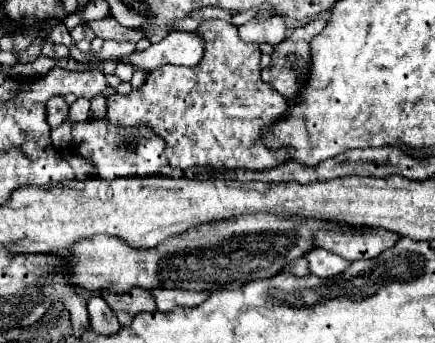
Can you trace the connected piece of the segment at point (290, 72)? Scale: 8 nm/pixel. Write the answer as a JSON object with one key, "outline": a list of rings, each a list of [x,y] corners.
{"outline":[[[315,18],[315,20],[307,22],[305,26],[295,28],[293,34],[291,34],[285,42],[281,42],[281,44],[275,46],[275,50],[273,50],[273,54],[271,54],[273,64],[271,64],[267,70],[261,70],[263,82],[271,84],[279,94],[283,94],[283,96],[285,96],[289,102],[293,102],[293,104],[299,100],[299,94],[301,94],[301,90],[305,88],[307,78],[309,78],[309,72],[311,72],[311,46],[309,46],[309,42],[311,42],[311,38],[317,36],[325,26],[327,26],[327,20],[325,20],[325,18]]]}

